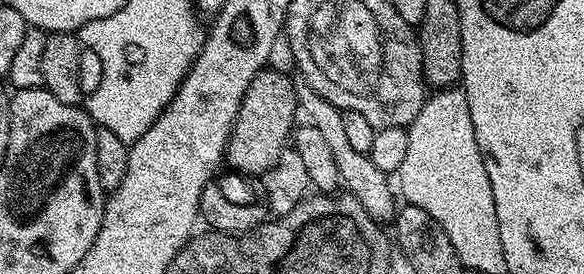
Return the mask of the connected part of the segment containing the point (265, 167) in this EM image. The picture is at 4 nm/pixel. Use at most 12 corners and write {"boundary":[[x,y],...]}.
{"boundary":[[252,77],[225,166],[262,177],[282,159],[299,114],[295,80]]}

